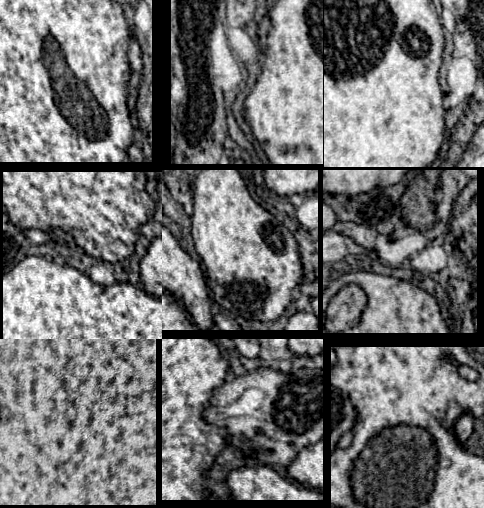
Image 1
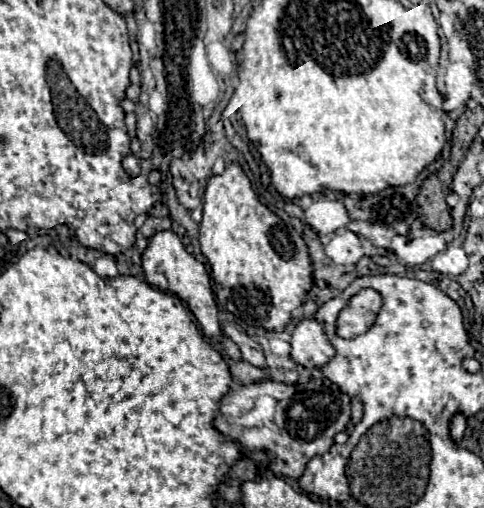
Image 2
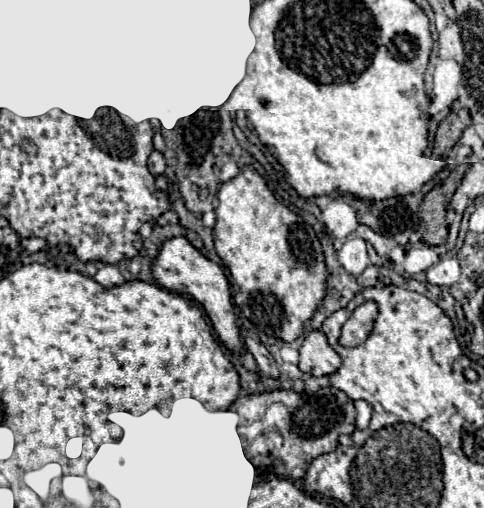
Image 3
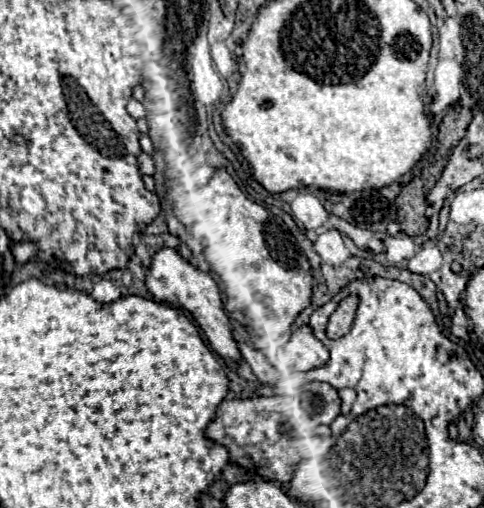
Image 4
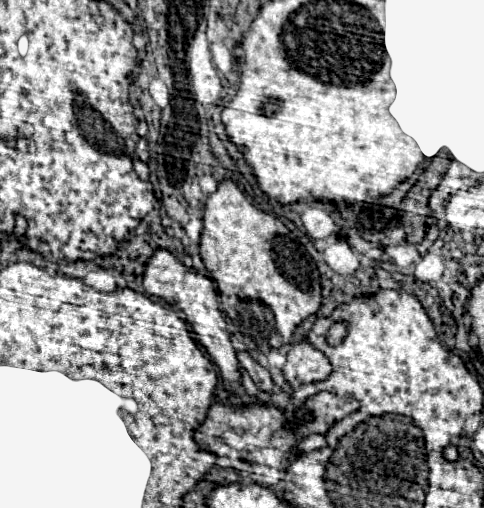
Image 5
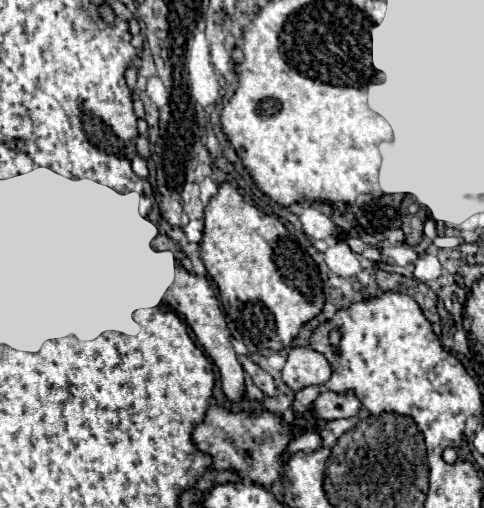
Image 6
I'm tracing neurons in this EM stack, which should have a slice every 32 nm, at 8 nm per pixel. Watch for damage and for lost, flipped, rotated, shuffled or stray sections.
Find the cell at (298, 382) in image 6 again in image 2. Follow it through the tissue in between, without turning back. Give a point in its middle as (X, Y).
(312, 349)

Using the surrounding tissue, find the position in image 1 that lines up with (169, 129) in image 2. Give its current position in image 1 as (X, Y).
(189, 118)

